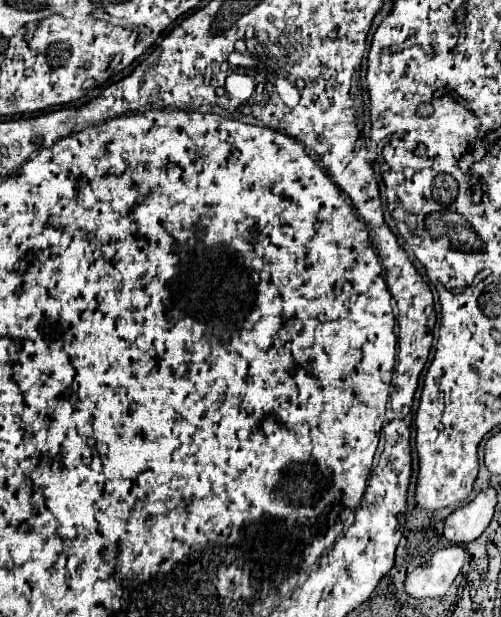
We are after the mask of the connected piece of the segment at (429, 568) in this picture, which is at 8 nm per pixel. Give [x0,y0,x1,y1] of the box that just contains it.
[406,545,466,599]

